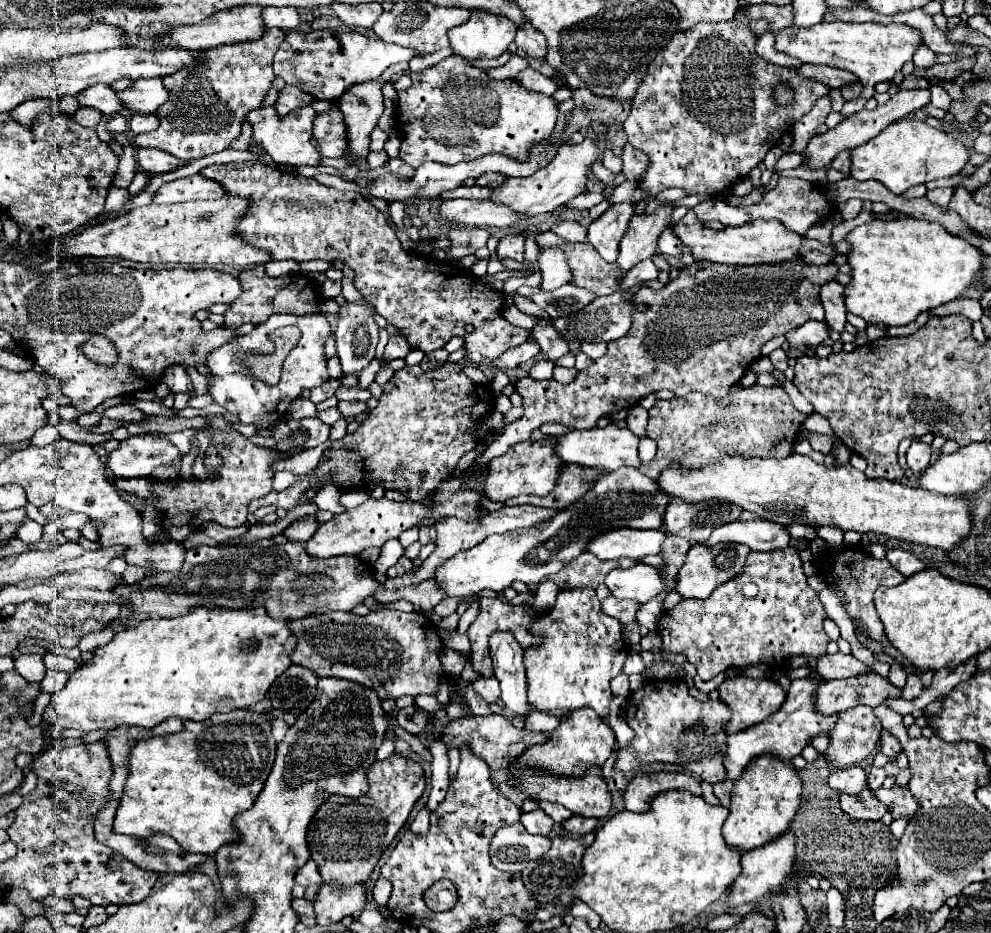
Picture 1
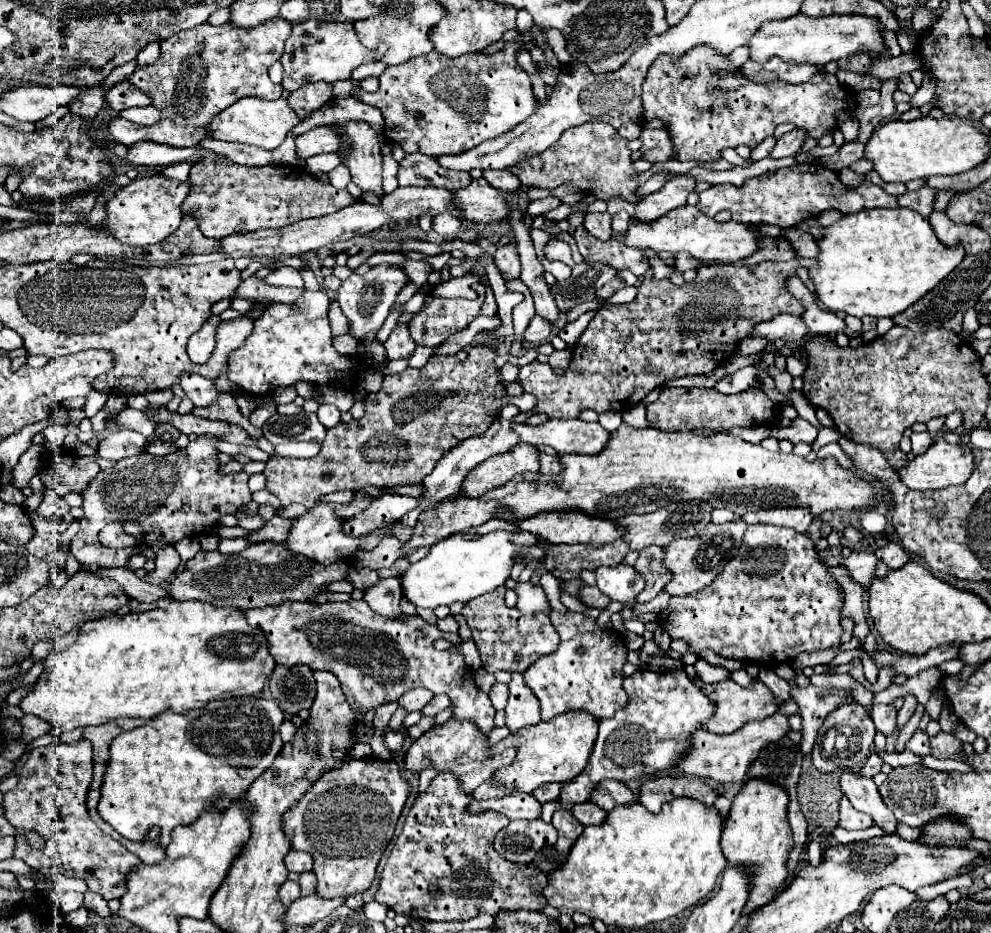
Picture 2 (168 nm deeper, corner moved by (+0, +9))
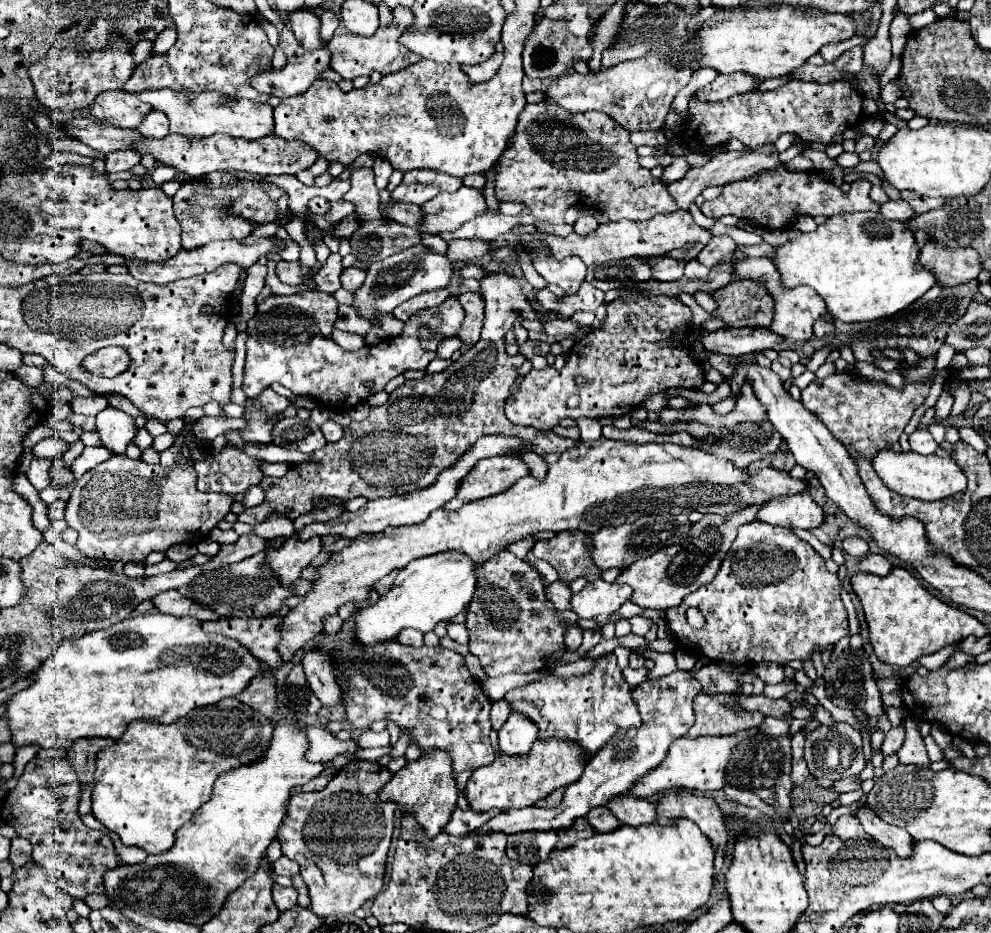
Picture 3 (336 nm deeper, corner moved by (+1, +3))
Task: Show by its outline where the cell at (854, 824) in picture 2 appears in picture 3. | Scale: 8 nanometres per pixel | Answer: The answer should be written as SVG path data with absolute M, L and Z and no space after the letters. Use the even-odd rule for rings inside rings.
M852 814L840 816L840 818L836 820L836 824L832 826L832 830L834 830L834 834L836 834L838 838L844 838L844 840L852 840L852 838L870 838L870 836L864 832L864 828L860 826L858 818L852 816Z

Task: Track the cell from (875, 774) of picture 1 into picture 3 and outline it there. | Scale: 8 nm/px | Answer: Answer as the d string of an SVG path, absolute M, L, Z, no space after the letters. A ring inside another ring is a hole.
M844 778L844 780L838 780L838 782L834 782L834 790L836 792L850 792L850 790L858 790L862 786L862 780L858 780L858 778Z

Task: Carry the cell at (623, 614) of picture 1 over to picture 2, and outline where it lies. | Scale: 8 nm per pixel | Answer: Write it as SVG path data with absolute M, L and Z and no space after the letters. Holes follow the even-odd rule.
M583 586L577 594L577 600L589 608L605 608L609 604L609 600L601 596L601 590L597 586Z

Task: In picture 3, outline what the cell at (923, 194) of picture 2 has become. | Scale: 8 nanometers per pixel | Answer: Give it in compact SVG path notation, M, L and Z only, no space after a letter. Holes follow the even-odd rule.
M890 200L890 202L880 206L880 212L890 220L902 220L902 222L906 222L906 220L910 220L914 216L912 208L904 200Z

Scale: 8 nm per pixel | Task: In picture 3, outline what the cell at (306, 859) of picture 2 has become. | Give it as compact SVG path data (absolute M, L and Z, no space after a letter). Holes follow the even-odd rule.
M280 856L280 858L274 862L272 868L274 868L276 874L282 874L282 876L296 876L298 870L300 870L300 866L298 866L294 860L286 858L286 856Z

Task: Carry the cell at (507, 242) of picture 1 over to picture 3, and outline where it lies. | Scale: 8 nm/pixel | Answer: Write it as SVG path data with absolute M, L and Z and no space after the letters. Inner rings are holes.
M508 272L486 274L486 278L480 280L480 286L482 286L484 302L486 302L486 318L484 318L484 328L482 328L480 340L468 352L464 352L456 362L452 362L446 370L442 370L438 374L426 374L420 380L406 380L400 388L396 388L390 394L390 400L384 406L374 406L366 420L352 422L350 426L346 426L340 442L326 444L324 448L316 450L308 462L292 464L288 468L286 476L282 476L282 478L266 476L264 482L260 482L260 488L264 490L266 500L260 506L246 508L238 516L238 520L256 526L274 510L294 520L300 514L310 512L312 502L316 502L316 498L336 498L336 500L346 502L350 498L364 496L368 500L376 500L376 498L408 494L412 490L426 488L436 480L436 476L444 468L452 466L458 460L458 456L462 456L464 450L472 442L476 442L476 438L486 436L486 434L510 434L510 436L526 438L532 442L532 446L528 450L532 450L540 456L546 456L550 452L562 454L564 450L574 446L572 440L566 440L560 436L556 438L552 432L532 430L530 426L516 426L516 424L508 422L508 418L504 414L504 402L510 396L510 386L514 384L514 380L518 376L516 368L522 366L522 362L526 358L522 354L516 354L516 356L506 354L504 336L506 336L506 332L510 332L514 328L514 322L518 318L542 322L546 316L532 308L532 302L522 294L520 280Z

